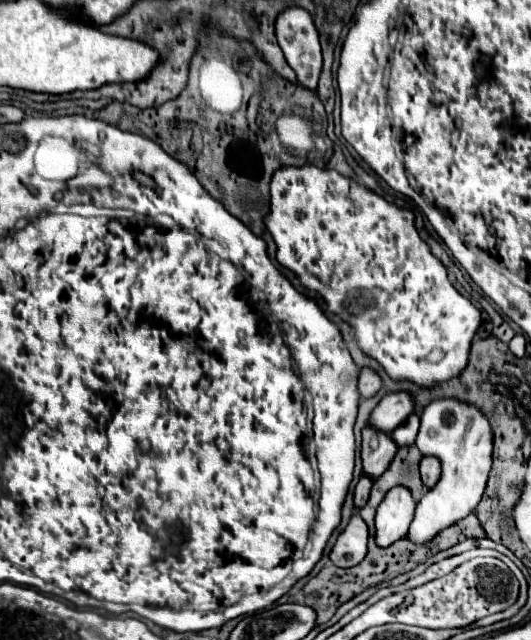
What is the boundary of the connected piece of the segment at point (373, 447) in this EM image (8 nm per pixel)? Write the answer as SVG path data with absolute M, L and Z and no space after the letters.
M370 427L362 431L362 467L364 475L370 479L376 479L388 469L390 461L394 459L394 453L398 451L396 443L390 435L378 433Z

